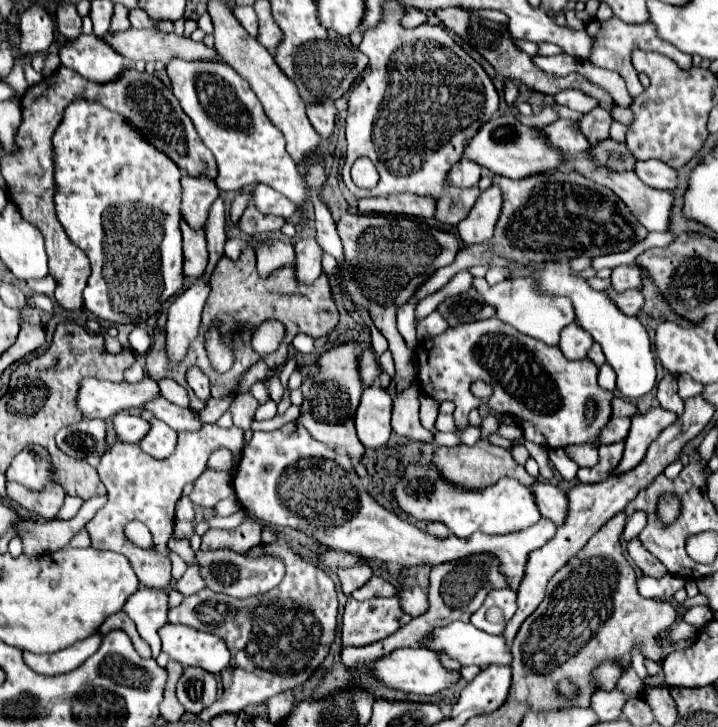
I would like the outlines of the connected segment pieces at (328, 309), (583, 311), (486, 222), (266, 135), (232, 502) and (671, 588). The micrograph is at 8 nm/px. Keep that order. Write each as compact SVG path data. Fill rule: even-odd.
M246 248L240 258L234 262L226 256L222 256L212 272L212 292L206 300L206 306L204 306L204 312L202 312L202 326L200 326L200 336L196 336L186 352L186 358L170 368L170 360L166 356L166 344L164 344L164 334L162 330L156 326L154 328L154 342L148 350L148 374L154 378L154 380L160 380L162 376L164 378L172 378L176 380L180 386L184 386L188 390L188 396L190 396L190 408L192 410L202 410L204 408L204 402L200 398L196 398L196 394L188 388L186 384L186 370L190 366L200 366L204 370L204 374L210 378L210 384L212 384L212 398L222 398L222 396L228 396L236 390L242 374L260 360L260 354L252 350L252 332L266 320L278 320L286 326L286 336L284 340L280 342L278 350L272 352L268 356L268 366L272 368L278 368L286 362L288 358L288 346L292 344L292 338L300 332L308 332L312 334L314 338L318 336L324 336L328 334L336 324L338 324L338 312L336 312L336 304L332 300L332 294L330 294L330 288L328 288L328 278L326 274L320 276L320 280L316 280L316 284L296 284L296 280L292 278L292 272L294 268L292 266L282 266L278 270L274 270L270 276L262 278L258 272L256 272L256 254L252 248ZM212 322L218 322L220 326L220 334L224 336L224 342L232 348L234 352L234 366L232 370L228 370L226 374L220 374L212 368L210 360L208 360L208 354L206 354L206 348L202 344L202 334L208 330L208 326Z
M548 262L540 266L540 272L536 274L536 280L540 282L540 290L562 294L572 298L576 308L576 322L590 332L590 336L602 346L606 362L616 370L616 388L626 398L640 398L648 394L656 384L656 356L652 352L652 344L648 338L648 332L640 324L636 316L622 314L612 300L608 300L602 292L592 290L584 278L580 278L576 272L568 268L568 264L554 264Z
M492 184L488 190L484 190L468 214L466 220L458 224L458 234L462 242L476 244L476 242L488 242L494 236L494 226L502 212L502 190L500 186Z
M172 58L166 66L166 74L182 110L194 122L202 142L216 156L216 186L220 190L240 192L244 186L262 182L296 204L306 200L314 202L318 198L316 190L306 184L298 164L286 152L282 132L268 120L268 116L264 116L260 100L256 100L256 94L250 90L248 82L238 76L236 70L220 60L186 62Z
M230 496L230 498L220 500L214 506L214 510L216 510L216 516L230 516L230 514L234 514L234 512L240 510L240 504L236 504L236 496Z
M666 574L664 578L638 578L636 580L636 588L640 592L640 596L644 598L668 598L672 596L676 590L684 588L686 580L680 578L680 576L672 576L672 574Z

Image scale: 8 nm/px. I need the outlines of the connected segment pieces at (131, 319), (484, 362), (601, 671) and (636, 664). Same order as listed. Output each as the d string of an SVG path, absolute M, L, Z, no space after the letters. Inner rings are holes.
M78 98L72 100L62 116L60 126L56 128L54 136L52 136L52 150L54 150L54 184L56 184L56 192L54 192L54 206L56 206L56 218L58 222L64 226L68 238L90 258L90 266L92 266L92 274L88 278L88 284L82 292L82 304L84 310L92 312L96 318L102 318L106 322L114 322L114 324L138 324L148 320L150 316L154 316L162 302L166 302L170 296L174 296L180 288L182 288L182 234L180 234L180 168L162 152L158 150L154 144L150 144L150 140L144 138L144 132L140 132L132 122L124 120L124 116L120 116L118 112L112 112L108 108L104 108L98 102L86 100L86 98Z
M496 318L448 328L440 336L422 342L416 350L416 358L422 390L438 402L452 400L456 404L454 420L460 430L468 426L470 410L482 404L480 398L472 396L470 384L474 380L484 380L494 386L494 394L486 400L488 406L494 412L514 418L526 434L526 440L544 448L564 448L570 444L600 446L598 436L610 420L614 394L598 386L598 368L588 358L574 362L566 360L558 348L546 346L530 336L520 336L520 332ZM590 398L600 404L600 412L592 426L584 422L584 404Z
M608 662L608 664L602 664L598 670L596 670L596 676L594 676L594 684L596 688L600 690L608 690L608 688L614 688L616 686L616 680L620 678L622 674L622 668Z
M638 648L632 652L632 668L636 670L636 674L638 674L642 680L648 678L648 672L646 672L646 668L644 668L644 658L642 658L642 654L638 652Z

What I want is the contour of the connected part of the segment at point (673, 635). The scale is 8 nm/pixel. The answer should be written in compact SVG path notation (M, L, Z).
M678 622L678 624L676 624L676 628L668 634L668 640L670 640L670 642L686 640L686 638L694 636L694 632L696 632L696 628L694 628L694 626L690 626L690 624L686 624L686 622Z

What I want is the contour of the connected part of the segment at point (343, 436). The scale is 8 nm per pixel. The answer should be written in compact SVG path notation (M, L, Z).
M346 342L334 350L324 352L318 360L318 372L314 376L306 376L302 382L304 402L300 406L298 422L316 438L318 442L344 450L350 458L360 458L364 454L364 446L360 444L354 430L354 414L362 396L362 380L360 380L360 344Z

